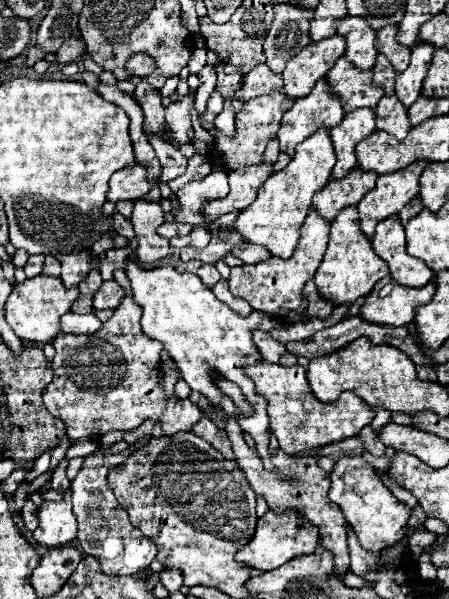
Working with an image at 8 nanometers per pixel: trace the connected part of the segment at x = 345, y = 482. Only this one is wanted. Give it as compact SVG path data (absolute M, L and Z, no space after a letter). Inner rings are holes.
M343 456L337 460L331 472L331 488L329 498L341 508L343 516L355 530L359 544L365 550L385 550L393 544L399 544L407 536L407 522L411 516L411 508L399 502L391 490L381 482L375 470L361 458L361 456Z

